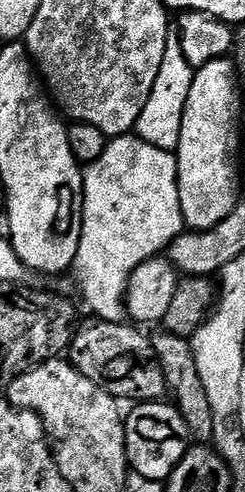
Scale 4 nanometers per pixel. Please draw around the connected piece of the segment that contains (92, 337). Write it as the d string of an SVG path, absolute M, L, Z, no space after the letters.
M96 317L90 320L90 323L82 322L74 330L73 342L70 343L67 352L68 362L73 364L76 371L83 373L83 377L95 381L95 385L102 387L118 401L124 399L157 401L161 394L166 394L163 369L157 360L152 338L141 332L144 330L125 321L109 323Z

